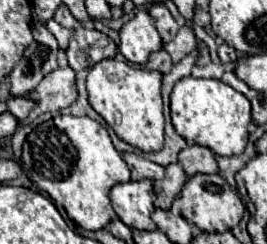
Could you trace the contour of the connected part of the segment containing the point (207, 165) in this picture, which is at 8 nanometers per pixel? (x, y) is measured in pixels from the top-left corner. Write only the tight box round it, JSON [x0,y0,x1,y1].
[178,146,218,174]

